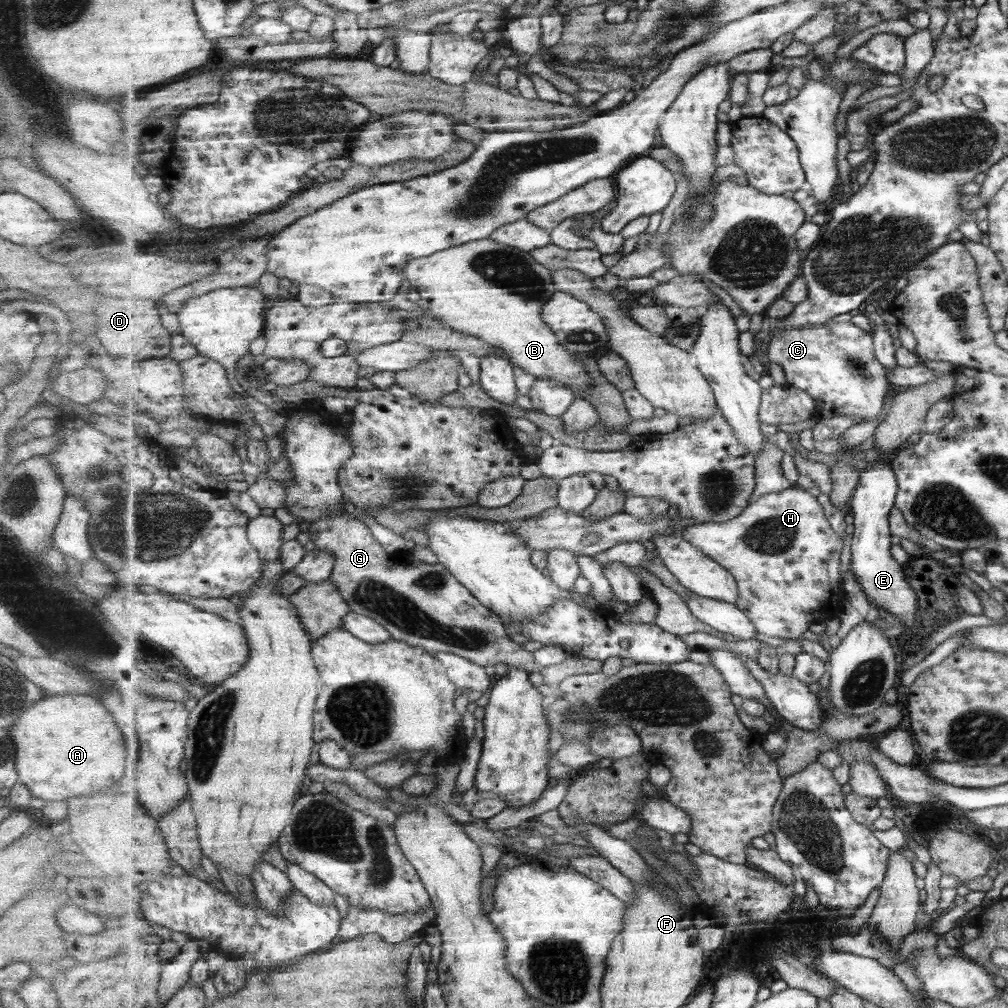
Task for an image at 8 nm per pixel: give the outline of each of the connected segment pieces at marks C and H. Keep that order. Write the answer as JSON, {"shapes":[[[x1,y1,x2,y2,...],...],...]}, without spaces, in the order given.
{"shapes":[[[835,320,821,326,803,326,801,330,775,331,765,351,767,360,776,362,784,371,788,386,804,390,812,396,816,404,816,414,813,416,816,422,833,416,854,416,858,422,877,420,885,408,887,396,895,388,890,381,888,368,876,357,873,332,867,332,850,321]],[[791,486,779,492,763,494,731,521,693,524,684,529,682,537,734,575,739,586,736,606,750,616,758,632,777,638,803,638,812,622,841,614,844,590,839,568,844,538,831,528,815,491]]]}

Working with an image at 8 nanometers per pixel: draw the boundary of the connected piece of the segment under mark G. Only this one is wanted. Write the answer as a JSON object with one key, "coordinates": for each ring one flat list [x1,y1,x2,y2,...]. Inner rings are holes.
{"coordinates":[[348,513,339,516,326,515,313,522,309,532,315,550,335,555,335,568,329,579,341,591,347,605,353,612,377,620,392,634,393,639,409,643,411,646,423,647,431,654,447,651,483,667,494,667,495,664,501,663,525,670,527,673,533,673,541,668,530,650,511,640,511,631,500,616,482,603,478,603,474,595,443,564,425,564,405,551,387,552,374,538,367,524]]}

